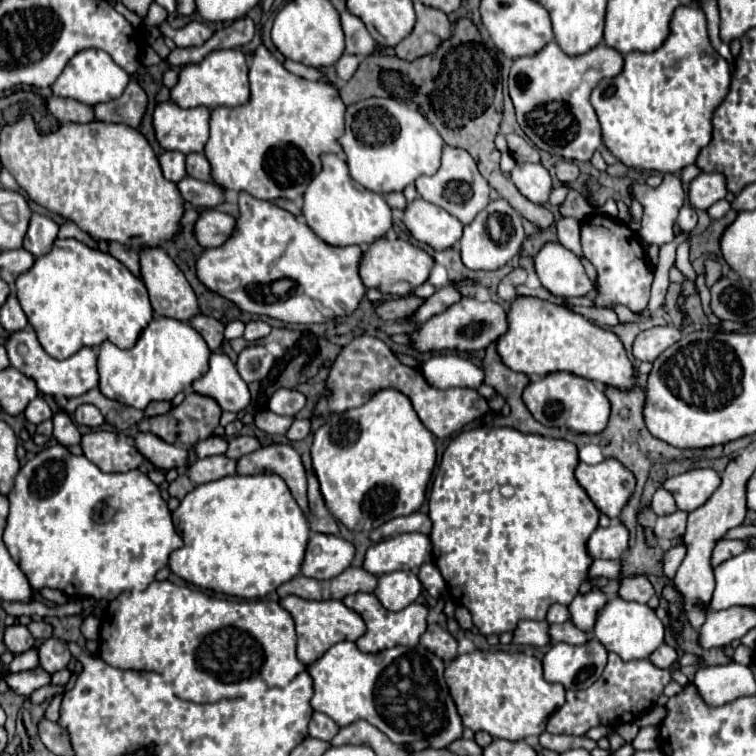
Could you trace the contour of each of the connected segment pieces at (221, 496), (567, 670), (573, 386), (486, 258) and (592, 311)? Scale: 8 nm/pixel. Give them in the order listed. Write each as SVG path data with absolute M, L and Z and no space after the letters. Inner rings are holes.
M228 475L196 485L180 501L180 507L172 515L178 525L178 533L182 535L184 547L170 553L168 567L174 575L188 583L232 597L262 599L300 573L310 527L302 509L290 495L284 479L278 475Z
M596 639L584 645L554 643L544 655L544 679L552 683L562 683L566 689L586 689L604 671L608 661L608 651Z
M554 371L546 377L540 377L536 381L530 381L530 387L522 393L522 399L532 413L536 421L540 421L546 427L568 427L578 433L600 433L610 415L610 403L604 395L604 391L590 379L566 373L566 371Z
M502 198L490 202L472 223L464 225L464 235L460 239L460 255L462 263L468 269L484 269L492 271L506 265L518 251L524 241L524 227L520 217L511 205ZM499 213L509 216L514 220L514 233L506 245L496 245L486 229L486 217Z
M572 307L576 313L584 315L586 319L596 321L598 325L606 325L606 327L614 327L618 325L618 315L612 309L600 309L600 307Z

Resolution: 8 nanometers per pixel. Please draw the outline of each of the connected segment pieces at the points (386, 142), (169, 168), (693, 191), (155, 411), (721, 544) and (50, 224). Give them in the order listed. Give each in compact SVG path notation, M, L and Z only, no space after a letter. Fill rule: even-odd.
M378 97L364 99L346 109L346 129L338 141L346 153L350 177L378 195L402 191L420 175L434 175L444 147L434 125L418 109L398 103L398 99Z
M164 151L158 161L160 161L160 167L162 167L162 173L168 181L174 181L178 183L180 179L186 177L186 167L184 167L184 159L186 155L180 153L180 151Z
M718 171L700 173L688 187L688 199L694 209L708 209L728 193L726 177Z
M154 401L154 403L150 403L146 409L144 409L144 413L148 415L148 417L152 417L152 415L164 415L166 411L170 411L172 409L172 403L170 401Z
M726 539L718 541L714 551L712 551L712 559L710 559L712 567L718 567L722 561L726 561L734 555L740 555L742 551L746 551L746 547L748 547L746 541L740 541L740 539L736 539L736 541L726 541Z
M34 213L24 237L24 249L28 249L34 257L48 253L56 239L56 233L58 233L58 225L50 217Z

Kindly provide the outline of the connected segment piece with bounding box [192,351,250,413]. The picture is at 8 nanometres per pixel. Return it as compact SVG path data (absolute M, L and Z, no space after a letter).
M214 351L210 355L210 371L192 383L192 389L200 395L212 397L224 411L242 411L250 403L250 391L244 379L238 375L228 355Z

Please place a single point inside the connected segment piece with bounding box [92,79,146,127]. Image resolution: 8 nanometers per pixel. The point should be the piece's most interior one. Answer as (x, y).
(129, 107)

